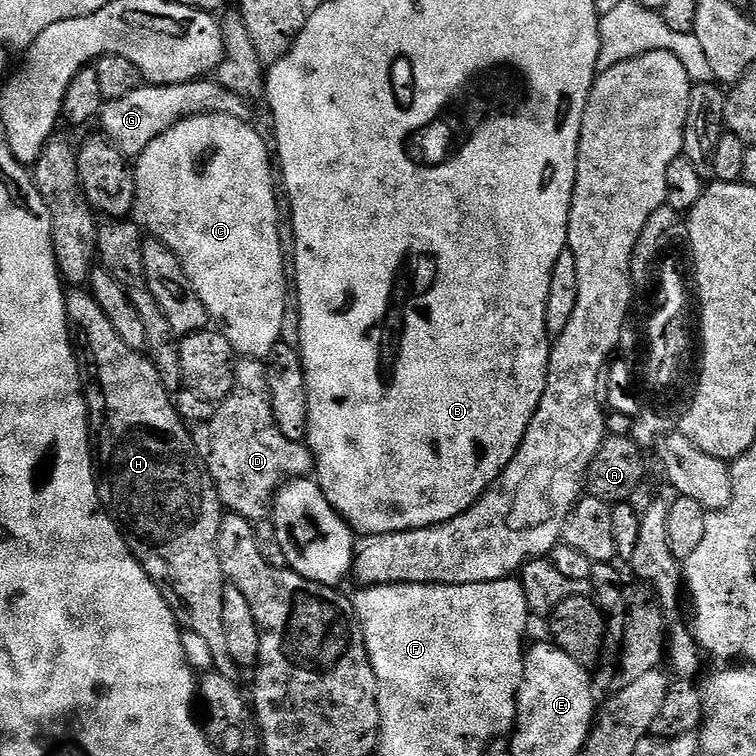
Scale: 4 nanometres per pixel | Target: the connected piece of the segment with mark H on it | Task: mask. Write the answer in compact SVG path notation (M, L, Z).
M69 291L64 297L64 305L66 306L68 337L72 340L76 362L80 366L82 380L86 385L88 411L91 423L94 425L94 456L98 461L96 489L100 495L101 509L107 512L108 517L116 523L116 529L122 534L126 546L132 551L134 558L142 566L142 570L146 570L146 574L152 579L154 586L158 586L162 598L166 598L166 602L170 606L177 624L185 632L198 634L210 646L210 654L214 656L215 671L220 672L224 676L235 677L238 669L236 663L230 658L230 650L226 650L226 629L222 627L222 598L224 597L226 581L224 579L224 571L220 565L220 559L218 558L218 550L216 549L222 519L222 505L218 490L196 452L196 442L193 433L190 431L189 425L185 424L176 413L173 397L162 386L162 378L158 378L158 370L154 370L152 361L148 359L144 352L130 350L130 346L126 346L126 342L122 342L122 338L118 338L118 333L115 332L114 326L110 326L110 318L106 318L106 314L102 314L102 306L98 306L98 302L94 302L91 291Z

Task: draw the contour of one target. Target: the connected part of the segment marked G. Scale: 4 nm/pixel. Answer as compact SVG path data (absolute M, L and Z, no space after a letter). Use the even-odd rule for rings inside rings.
M216 78L191 80L189 84L145 83L143 86L132 88L130 94L122 94L122 98L107 101L100 109L98 124L104 127L103 135L120 149L122 155L139 158L146 146L154 142L154 138L161 136L179 120L191 116L226 114L239 120L251 121L252 108L240 94L239 91L223 88Z

